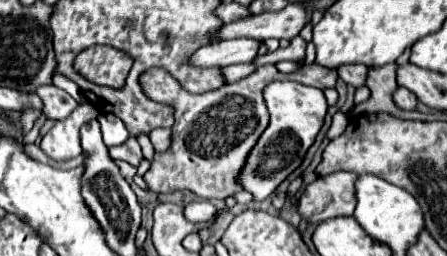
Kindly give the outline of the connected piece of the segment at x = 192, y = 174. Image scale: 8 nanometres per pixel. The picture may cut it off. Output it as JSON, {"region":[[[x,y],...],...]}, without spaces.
{"region":[[[266,64],[256,68],[248,78],[234,82],[234,84],[224,84],[222,88],[204,92],[204,94],[188,94],[182,88],[178,88],[178,82],[170,76],[162,68],[151,68],[146,70],[140,76],[140,85],[144,93],[156,102],[173,106],[175,112],[175,122],[172,126],[172,144],[166,152],[156,152],[152,162],[150,162],[150,170],[144,174],[144,182],[148,184],[148,188],[156,194],[162,192],[174,192],[174,190],[190,190],[200,198],[212,200],[212,198],[228,198],[230,194],[238,192],[240,186],[236,184],[236,174],[244,164],[246,154],[250,152],[250,148],[256,144],[258,136],[266,130],[268,126],[268,108],[266,102],[262,98],[262,90],[274,82],[274,80],[294,80],[294,82],[302,82],[306,86],[314,86],[314,88],[332,88],[338,80],[338,72],[330,70],[330,68],[322,68],[320,64],[306,64],[302,70],[292,72],[292,74],[280,74],[276,70],[274,64]]]}

